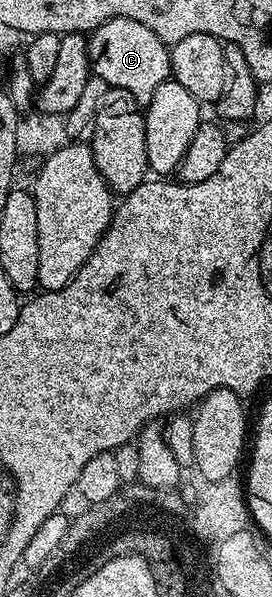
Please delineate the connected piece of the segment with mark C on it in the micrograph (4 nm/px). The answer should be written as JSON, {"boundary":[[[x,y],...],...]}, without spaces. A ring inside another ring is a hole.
{"boundary":[[[112,18],[107,20],[98,30],[88,35],[89,64],[94,75],[97,74],[106,83],[106,87],[125,90],[138,103],[148,103],[149,95],[159,88],[159,84],[170,81],[169,68],[170,47],[147,28],[147,24],[139,24],[139,20]]]}

